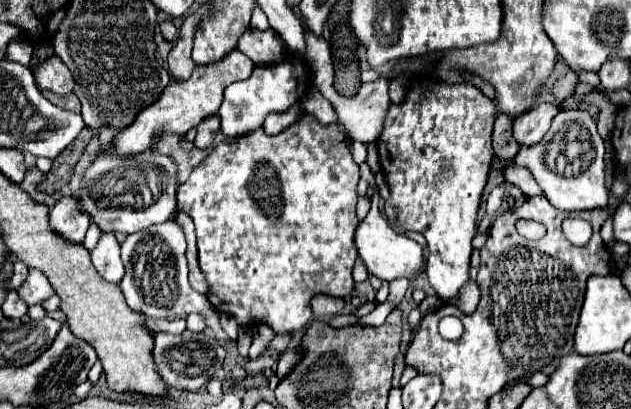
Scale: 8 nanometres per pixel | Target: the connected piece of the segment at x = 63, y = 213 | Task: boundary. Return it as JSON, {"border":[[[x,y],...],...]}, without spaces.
{"border":[[[71,195],[61,197],[49,213],[49,223],[55,233],[73,243],[83,243],[83,237],[89,229],[91,217],[85,211],[79,211],[79,201]]]}

